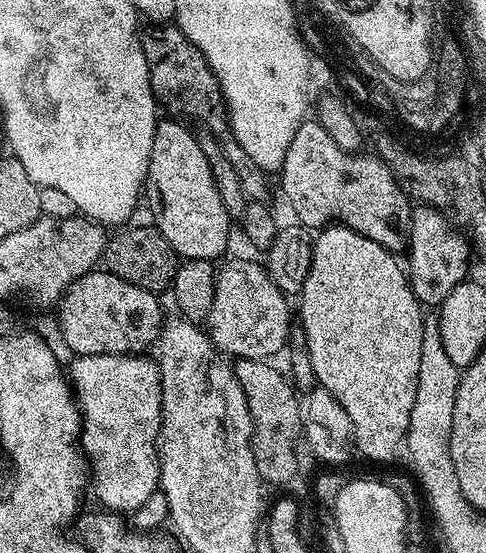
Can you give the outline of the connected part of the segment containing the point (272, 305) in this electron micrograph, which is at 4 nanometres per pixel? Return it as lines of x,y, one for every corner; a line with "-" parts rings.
242,259
221,266
216,275
214,299
206,320
208,338
216,350
234,359
272,359
272,356
278,352
281,354
287,346
288,333
292,326
287,302
289,303
287,296
274,284
259,262
256,264

